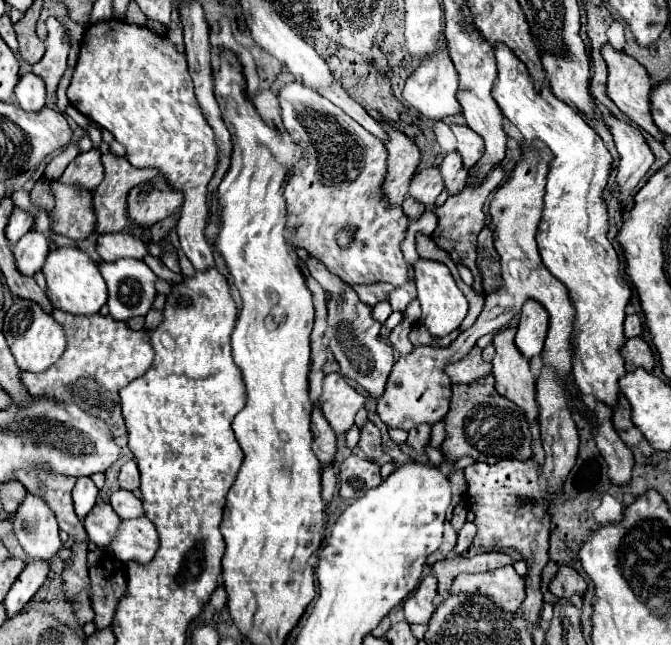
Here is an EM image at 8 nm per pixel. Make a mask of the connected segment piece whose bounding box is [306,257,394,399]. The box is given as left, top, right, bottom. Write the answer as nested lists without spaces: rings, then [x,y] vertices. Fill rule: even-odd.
[[[310,257],[306,267],[310,269],[310,275],[322,285],[322,289],[326,289],[332,295],[332,299],[328,301],[328,327],[324,335],[330,341],[328,345],[340,365],[342,375],[364,387],[372,399],[378,399],[384,393],[386,379],[394,365],[392,347],[380,341],[378,337],[382,323],[372,317],[372,307],[362,303],[354,289],[348,287],[342,279],[334,279],[334,275],[322,263],[318,263],[316,257]]]

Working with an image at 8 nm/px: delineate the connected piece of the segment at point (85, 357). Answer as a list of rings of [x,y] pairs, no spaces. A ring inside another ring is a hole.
[[[60,309],[54,311],[54,319],[68,329],[68,349],[64,351],[64,355],[60,357],[60,361],[56,361],[48,371],[40,373],[40,375],[32,375],[32,373],[22,373],[22,381],[28,387],[28,391],[36,397],[46,397],[52,399],[56,403],[74,403],[78,405],[82,411],[88,411],[90,415],[102,419],[108,429],[112,431],[114,437],[120,437],[126,433],[126,425],[124,425],[124,417],[120,411],[120,389],[126,387],[130,381],[134,381],[136,377],[144,375],[148,371],[148,367],[154,361],[154,349],[150,343],[150,335],[146,331],[132,331],[126,323],[112,319],[110,315],[100,315],[94,313],[90,317],[86,315],[70,315],[64,313]]]

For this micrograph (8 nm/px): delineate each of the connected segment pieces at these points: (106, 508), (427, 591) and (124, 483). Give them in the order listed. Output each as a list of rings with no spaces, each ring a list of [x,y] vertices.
[[[96,503],[90,515],[84,517],[84,529],[88,539],[94,541],[98,547],[108,547],[116,529],[120,525],[120,517],[110,507],[110,503]]]
[[[426,575],[418,589],[404,601],[402,609],[406,615],[408,623],[428,623],[432,613],[434,613],[434,599],[436,599],[436,577],[434,575]]]
[[[134,459],[122,465],[118,481],[120,481],[120,487],[128,489],[128,491],[134,491],[140,487],[140,473],[138,473],[138,465]]]

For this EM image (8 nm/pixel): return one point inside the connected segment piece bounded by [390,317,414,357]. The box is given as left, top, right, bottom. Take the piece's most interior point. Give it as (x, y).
(399, 338)

